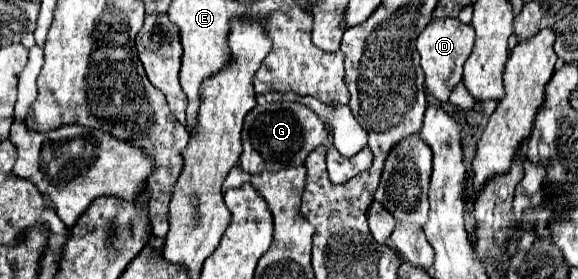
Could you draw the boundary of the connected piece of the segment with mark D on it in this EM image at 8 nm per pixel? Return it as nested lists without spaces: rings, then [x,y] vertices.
[[[434,19],[428,27],[418,35],[416,49],[420,53],[420,63],[426,75],[426,89],[442,103],[448,101],[456,83],[462,81],[464,61],[470,57],[474,45],[474,29],[470,25],[460,23],[460,19]]]

